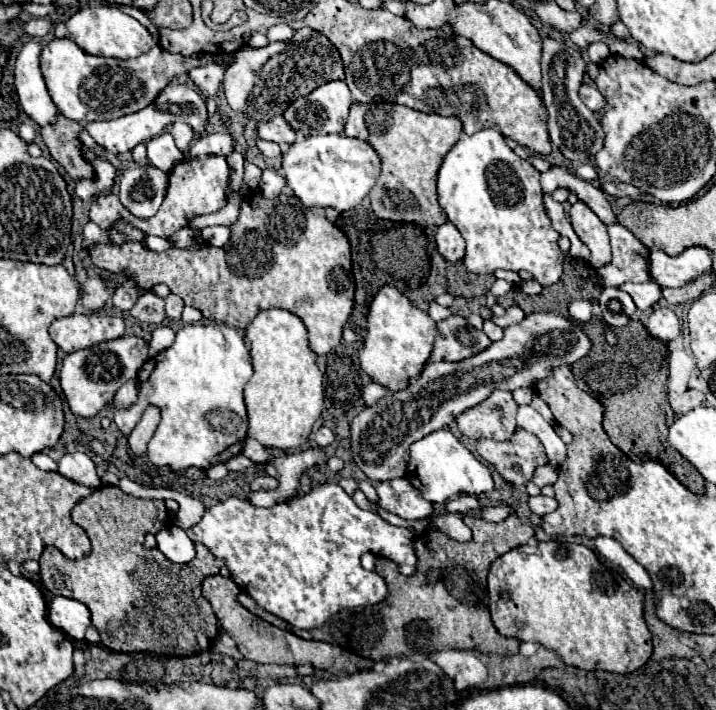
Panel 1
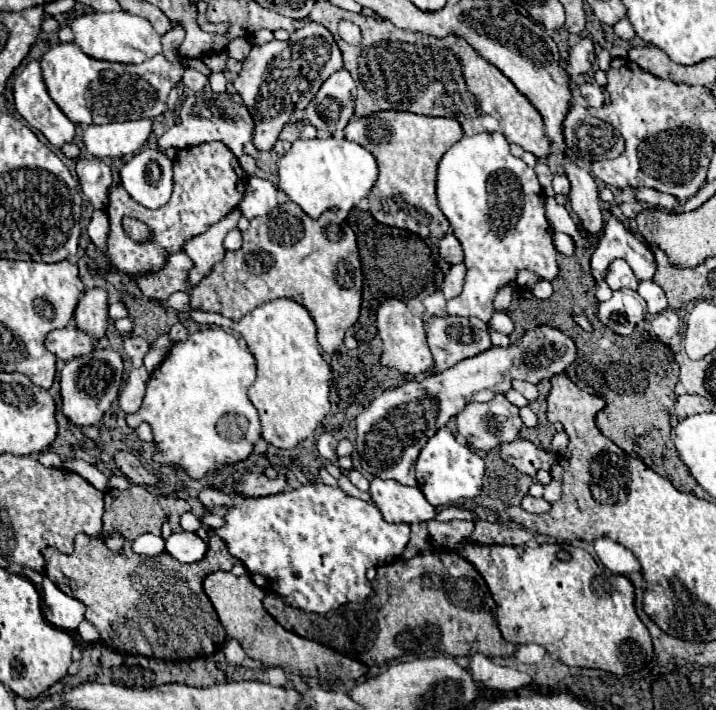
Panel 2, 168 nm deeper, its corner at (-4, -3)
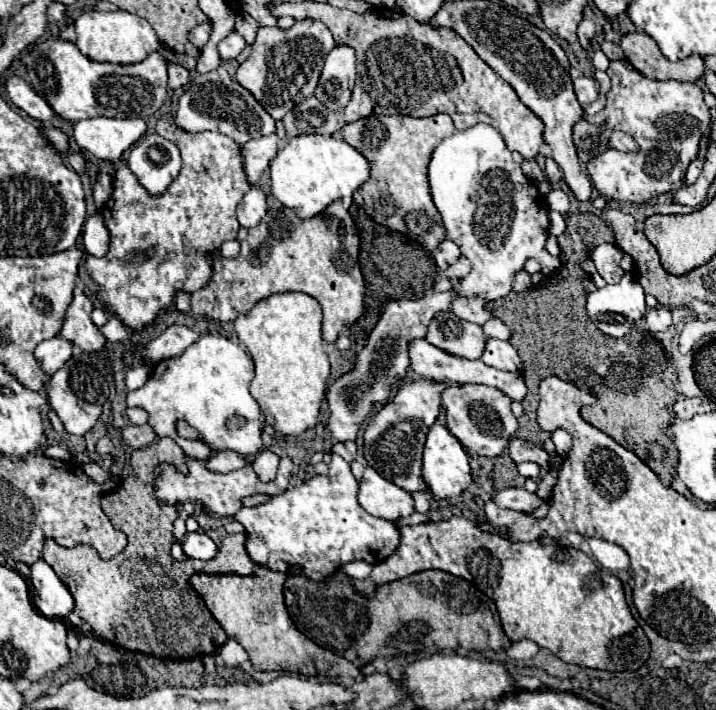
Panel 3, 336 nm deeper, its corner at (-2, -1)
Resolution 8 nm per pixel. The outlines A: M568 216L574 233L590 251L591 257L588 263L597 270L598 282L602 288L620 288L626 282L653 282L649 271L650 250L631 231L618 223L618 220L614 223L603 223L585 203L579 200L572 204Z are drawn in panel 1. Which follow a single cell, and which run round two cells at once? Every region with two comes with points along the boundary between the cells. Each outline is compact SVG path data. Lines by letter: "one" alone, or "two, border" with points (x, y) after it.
A: two, border (606, 224), (605, 229), (611, 248), (611, 258), (597, 270)

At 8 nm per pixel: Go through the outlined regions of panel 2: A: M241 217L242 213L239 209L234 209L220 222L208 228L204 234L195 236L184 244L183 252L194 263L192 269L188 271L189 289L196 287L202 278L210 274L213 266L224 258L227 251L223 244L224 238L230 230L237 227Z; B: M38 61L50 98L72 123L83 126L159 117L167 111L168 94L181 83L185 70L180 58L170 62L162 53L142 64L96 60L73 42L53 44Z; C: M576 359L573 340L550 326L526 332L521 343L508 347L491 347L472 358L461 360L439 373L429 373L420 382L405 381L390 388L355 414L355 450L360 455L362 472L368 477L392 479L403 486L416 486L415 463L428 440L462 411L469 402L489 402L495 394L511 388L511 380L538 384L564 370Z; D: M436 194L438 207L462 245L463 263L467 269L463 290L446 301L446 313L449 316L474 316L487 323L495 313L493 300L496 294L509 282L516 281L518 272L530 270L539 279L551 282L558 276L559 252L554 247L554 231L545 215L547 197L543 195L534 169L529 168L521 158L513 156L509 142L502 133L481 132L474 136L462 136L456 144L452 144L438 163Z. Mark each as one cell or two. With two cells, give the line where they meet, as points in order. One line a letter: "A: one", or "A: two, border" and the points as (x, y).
A: one
B: one
C: one
D: one

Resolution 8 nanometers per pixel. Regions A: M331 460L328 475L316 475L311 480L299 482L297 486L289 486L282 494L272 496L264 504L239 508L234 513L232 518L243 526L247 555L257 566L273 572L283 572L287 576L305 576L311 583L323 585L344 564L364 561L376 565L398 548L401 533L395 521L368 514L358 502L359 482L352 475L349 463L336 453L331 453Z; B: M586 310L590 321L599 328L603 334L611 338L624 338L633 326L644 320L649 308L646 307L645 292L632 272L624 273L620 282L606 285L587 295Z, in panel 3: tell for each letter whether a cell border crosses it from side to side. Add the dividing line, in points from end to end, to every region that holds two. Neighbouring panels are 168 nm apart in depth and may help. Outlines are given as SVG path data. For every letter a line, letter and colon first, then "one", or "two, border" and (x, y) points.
A: one
B: one

